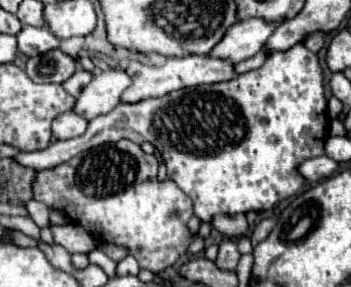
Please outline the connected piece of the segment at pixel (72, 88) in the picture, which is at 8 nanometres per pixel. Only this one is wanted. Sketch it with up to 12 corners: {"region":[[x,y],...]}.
{"region":[[76,70],[62,86],[68,94],[80,90],[92,80],[92,72]]}

